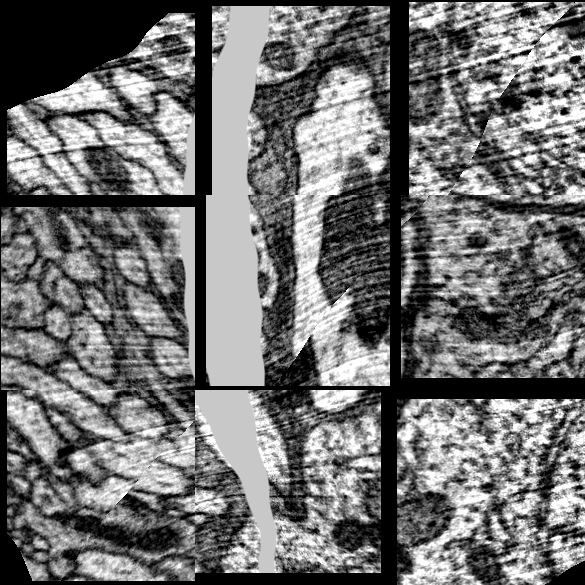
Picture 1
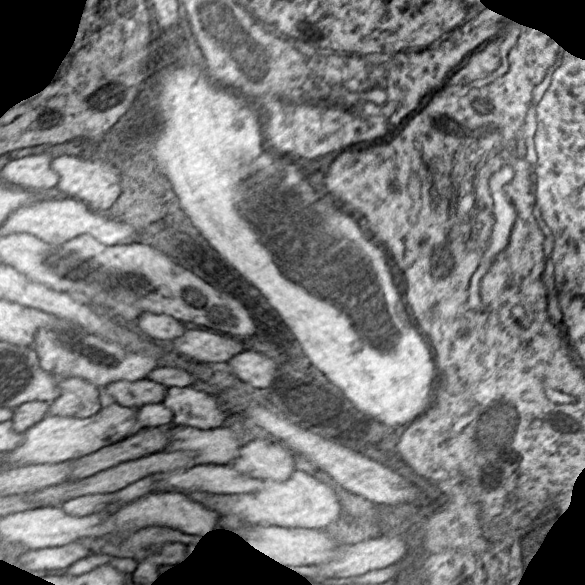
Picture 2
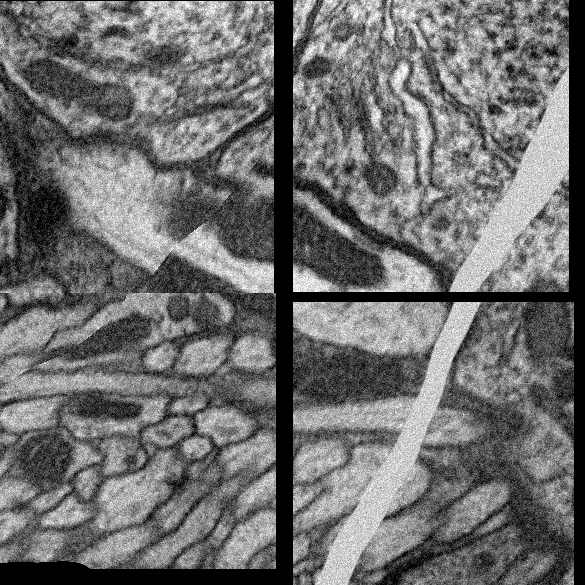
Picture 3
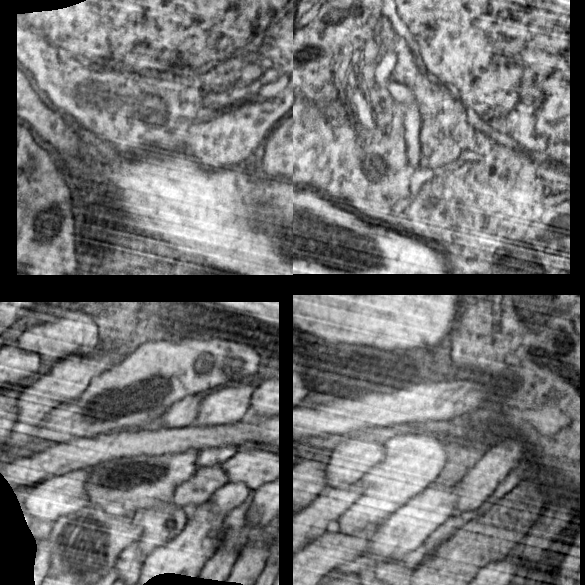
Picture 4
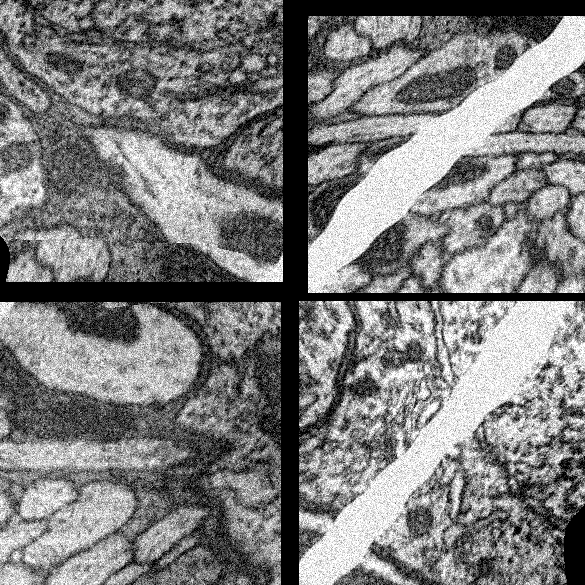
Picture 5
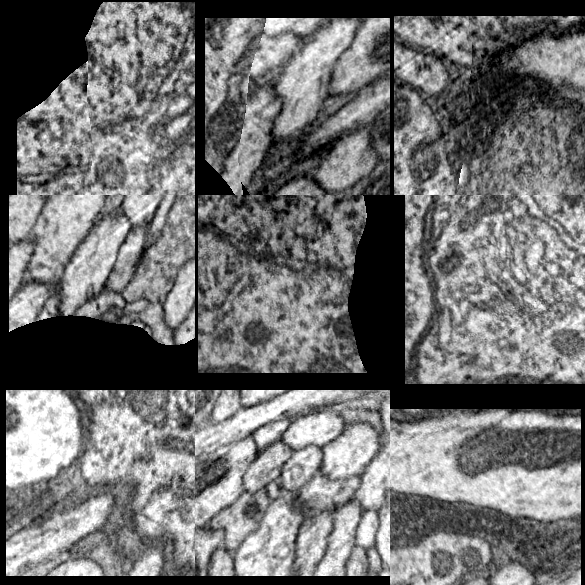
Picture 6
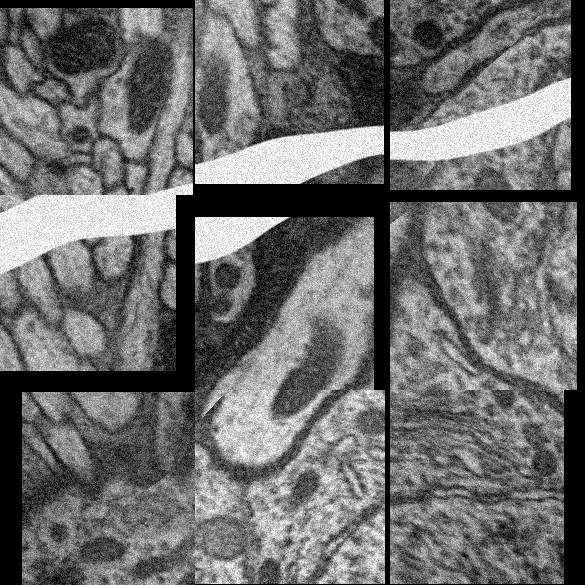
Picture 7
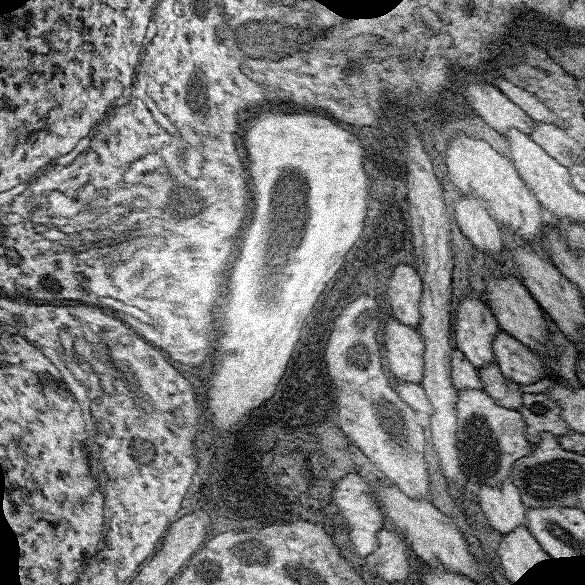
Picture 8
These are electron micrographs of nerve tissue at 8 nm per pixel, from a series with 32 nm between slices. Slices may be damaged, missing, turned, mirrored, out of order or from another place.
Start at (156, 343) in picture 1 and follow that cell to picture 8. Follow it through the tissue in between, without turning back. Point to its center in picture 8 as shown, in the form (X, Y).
(405, 288)

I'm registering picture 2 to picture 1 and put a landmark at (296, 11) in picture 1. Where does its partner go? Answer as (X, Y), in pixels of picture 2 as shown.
(99, 51)

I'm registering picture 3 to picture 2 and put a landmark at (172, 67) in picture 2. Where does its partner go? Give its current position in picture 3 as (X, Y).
(29, 145)

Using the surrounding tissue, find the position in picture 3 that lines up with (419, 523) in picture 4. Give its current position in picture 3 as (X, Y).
(386, 546)

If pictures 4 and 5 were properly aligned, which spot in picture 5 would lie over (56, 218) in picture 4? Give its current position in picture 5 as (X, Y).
(24, 155)

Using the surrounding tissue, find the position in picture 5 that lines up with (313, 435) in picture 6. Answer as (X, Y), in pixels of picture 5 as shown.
(569, 180)

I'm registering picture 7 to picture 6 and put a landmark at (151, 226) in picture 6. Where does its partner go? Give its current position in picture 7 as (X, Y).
(38, 438)

